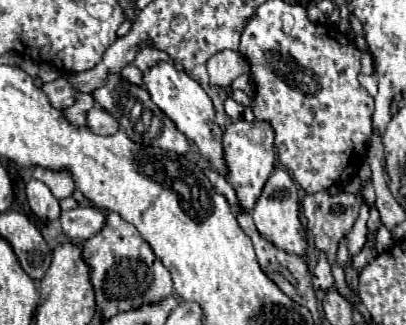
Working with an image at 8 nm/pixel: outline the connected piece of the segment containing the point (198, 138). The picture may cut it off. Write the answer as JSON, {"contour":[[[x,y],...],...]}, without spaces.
{"contour":[[[171,63],[155,65],[153,69],[149,69],[145,73],[143,79],[145,79],[145,87],[149,89],[149,95],[151,95],[153,103],[177,125],[177,129],[197,147],[199,155],[203,159],[207,159],[217,173],[227,175],[227,163],[225,163],[223,145],[221,145],[223,131],[213,121],[215,109],[213,109],[213,103],[211,103],[209,95],[203,91],[203,87],[195,79],[191,79],[185,71],[175,69],[175,65],[171,65]]]}

